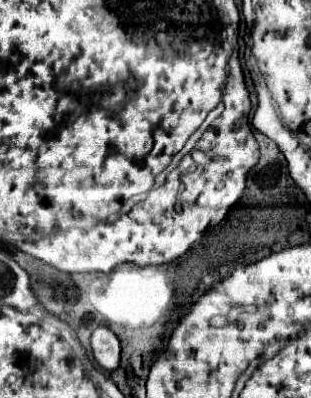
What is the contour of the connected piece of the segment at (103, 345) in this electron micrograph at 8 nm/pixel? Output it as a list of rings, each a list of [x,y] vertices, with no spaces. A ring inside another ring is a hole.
[[[98,327],[92,333],[92,355],[96,363],[106,371],[120,367],[120,341],[108,327]]]

